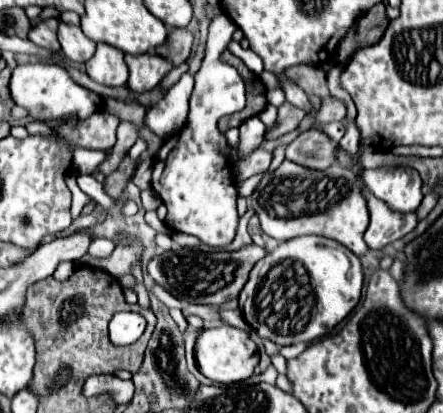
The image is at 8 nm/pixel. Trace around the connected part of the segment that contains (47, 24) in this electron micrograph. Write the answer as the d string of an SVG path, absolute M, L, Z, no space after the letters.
M47 19L29 31L29 41L33 41L43 49L59 53L61 49L57 41L57 29L59 29L59 19Z

